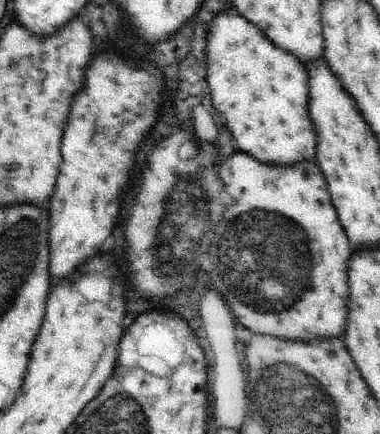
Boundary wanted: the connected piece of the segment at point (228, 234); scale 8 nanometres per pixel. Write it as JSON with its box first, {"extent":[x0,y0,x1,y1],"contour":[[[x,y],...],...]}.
{"extent":[202,151,351,341],"contour":[[[237,151],[221,167],[217,166],[217,173],[231,201],[223,211],[223,219],[217,225],[215,235],[207,237],[207,247],[202,255],[202,260],[207,261],[210,267],[213,265],[209,271],[213,289],[221,293],[233,315],[255,334],[303,341],[341,335],[345,331],[349,313],[347,259],[351,255],[351,247],[337,219],[337,211],[331,203],[331,195],[319,165],[315,161],[301,161],[289,167],[275,167],[259,163],[251,155]]]}

